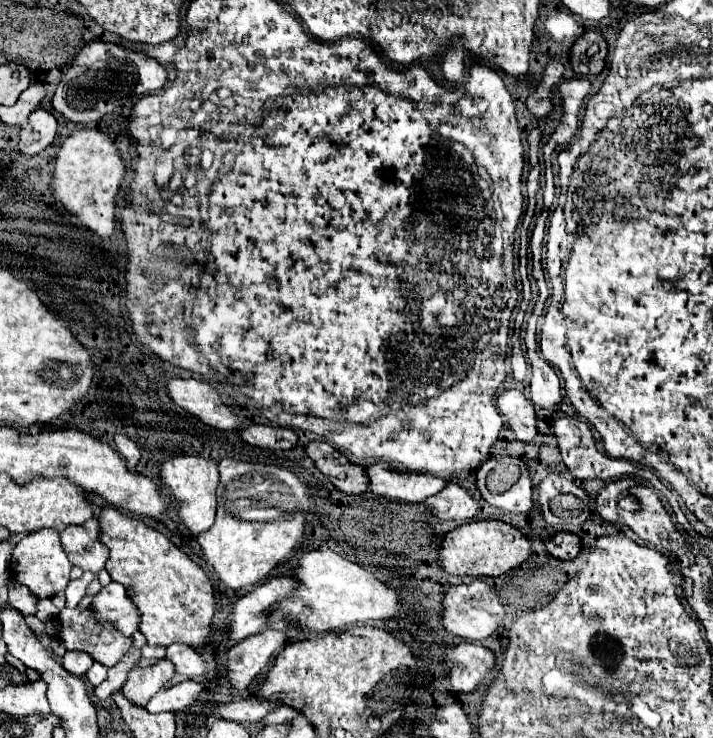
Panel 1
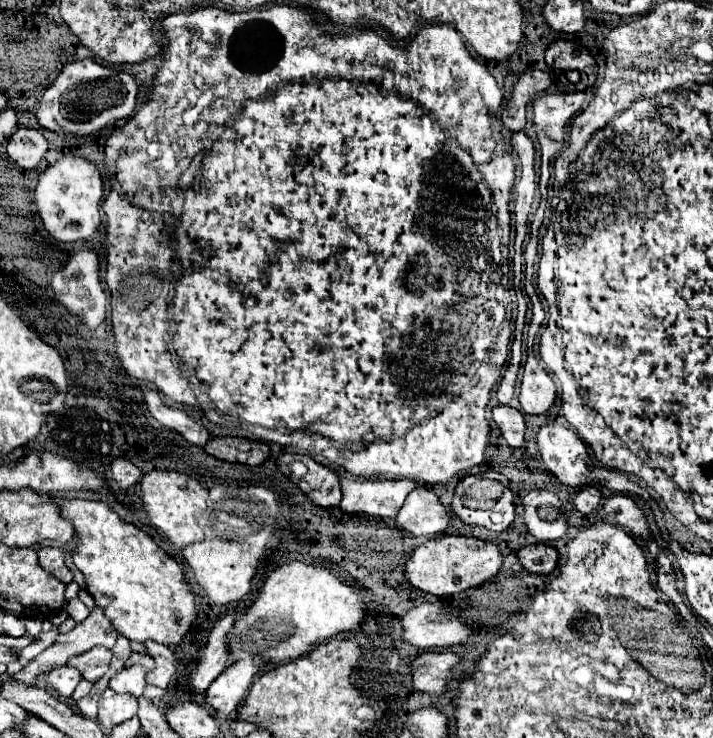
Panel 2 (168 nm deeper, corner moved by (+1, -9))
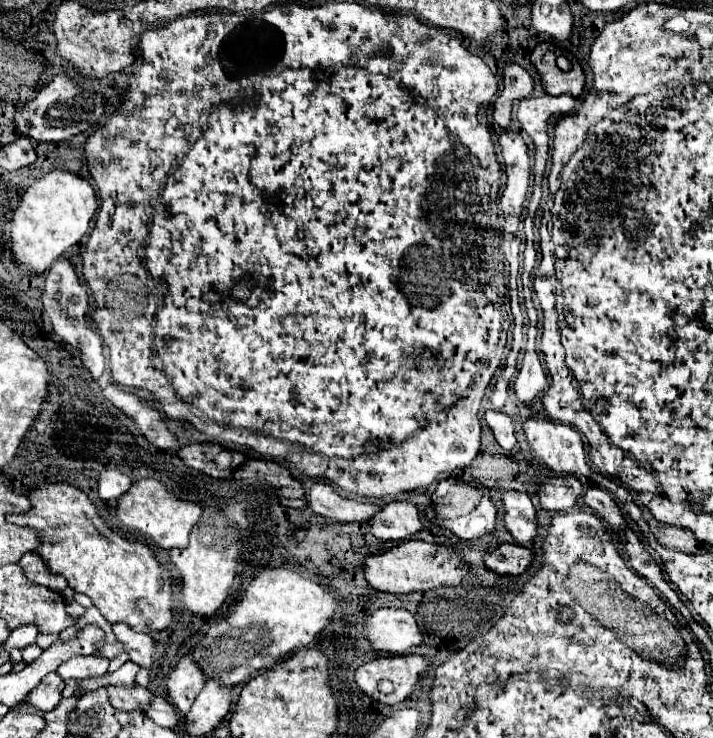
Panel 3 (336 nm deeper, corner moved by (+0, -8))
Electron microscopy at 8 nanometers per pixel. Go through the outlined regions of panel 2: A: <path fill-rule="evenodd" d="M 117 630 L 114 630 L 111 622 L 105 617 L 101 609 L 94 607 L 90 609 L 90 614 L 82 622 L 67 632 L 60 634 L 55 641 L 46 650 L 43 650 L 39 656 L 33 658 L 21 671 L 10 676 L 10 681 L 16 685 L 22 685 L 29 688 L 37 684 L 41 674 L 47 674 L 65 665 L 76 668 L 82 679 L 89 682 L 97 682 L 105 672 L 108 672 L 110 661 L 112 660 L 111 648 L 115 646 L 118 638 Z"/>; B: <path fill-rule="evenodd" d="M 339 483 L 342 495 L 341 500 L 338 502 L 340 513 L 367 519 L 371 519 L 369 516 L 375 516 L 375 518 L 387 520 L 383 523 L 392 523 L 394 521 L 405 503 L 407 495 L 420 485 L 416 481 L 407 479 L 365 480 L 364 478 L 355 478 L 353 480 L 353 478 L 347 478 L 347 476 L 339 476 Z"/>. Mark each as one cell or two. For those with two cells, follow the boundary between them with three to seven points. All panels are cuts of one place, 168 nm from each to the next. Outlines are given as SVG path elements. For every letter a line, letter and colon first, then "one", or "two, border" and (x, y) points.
A: two, border (110, 650), (103, 645), (97, 645), (73, 656), (67, 662), (68, 664)
B: one

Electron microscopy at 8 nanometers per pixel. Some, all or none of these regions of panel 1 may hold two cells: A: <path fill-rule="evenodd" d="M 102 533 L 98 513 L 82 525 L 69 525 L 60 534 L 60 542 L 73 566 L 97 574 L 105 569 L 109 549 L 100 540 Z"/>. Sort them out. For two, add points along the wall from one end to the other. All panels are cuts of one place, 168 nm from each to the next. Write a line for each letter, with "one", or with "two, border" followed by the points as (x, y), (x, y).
A: one

